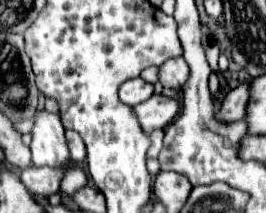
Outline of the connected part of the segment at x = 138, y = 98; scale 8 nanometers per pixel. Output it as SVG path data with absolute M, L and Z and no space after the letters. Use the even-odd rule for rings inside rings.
M131 78L129 82L123 82L119 86L119 100L129 106L135 106L135 104L151 98L151 94L153 94L153 84L145 82L145 86L143 86L143 78Z

